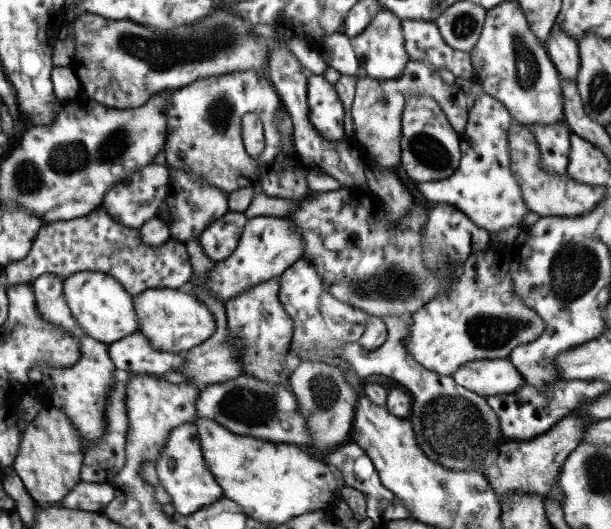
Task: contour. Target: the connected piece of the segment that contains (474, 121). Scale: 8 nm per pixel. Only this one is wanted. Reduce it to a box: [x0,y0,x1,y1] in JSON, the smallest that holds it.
[414,94,528,232]

